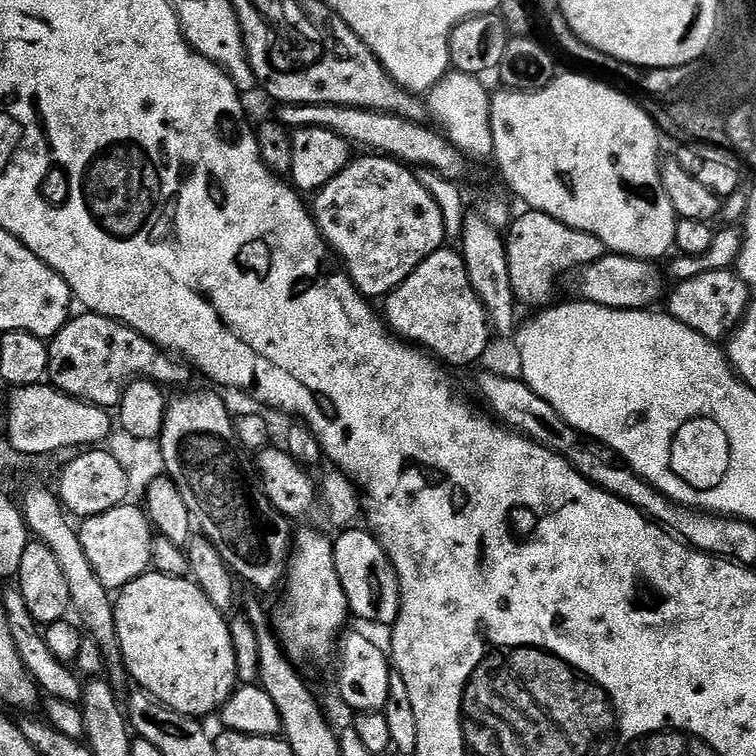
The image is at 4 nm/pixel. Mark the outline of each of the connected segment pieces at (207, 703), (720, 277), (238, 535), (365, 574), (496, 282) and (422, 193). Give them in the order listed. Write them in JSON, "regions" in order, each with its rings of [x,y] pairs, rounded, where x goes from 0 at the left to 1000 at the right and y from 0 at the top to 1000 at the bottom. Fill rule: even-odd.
{"regions":[[[[197,754],[157,779],[151,803],[159,873],[190,915],[225,940],[258,950],[296,935],[315,909],[303,821],[258,770]]],[[[968,357],[931,360],[923,368],[898,372],[893,380],[894,382],[889,388],[885,385],[881,392],[884,417],[943,452],[962,451],[984,419],[984,411],[992,401],[988,373]]],[[[249,519],[234,529],[224,528],[209,583],[220,628],[235,643],[263,702],[290,725],[308,758],[339,778],[372,771],[389,718],[389,698],[349,652],[349,636],[317,589],[300,532],[286,519]]],[[[460,698],[450,710],[443,710],[442,749],[452,770],[452,780],[460,792],[460,807],[467,816],[488,820],[492,825],[517,828],[529,811],[529,771],[519,747],[519,739],[491,702]]],[[[620,279],[614,287],[614,298],[606,313],[606,332],[616,347],[616,357],[622,362],[622,373],[646,413],[649,433],[657,440],[672,442],[684,433],[683,386],[675,373],[675,352],[672,351],[672,324],[669,312],[660,302],[655,302],[634,279]]],[[[476,204],[467,210],[459,220],[444,231],[440,238],[431,241],[431,246],[417,255],[415,263],[411,266],[410,279],[418,288],[418,298],[423,302],[423,307],[434,319],[434,327],[452,345],[454,353],[458,356],[460,366],[471,374],[471,382],[478,386],[484,394],[492,392],[503,392],[501,394],[512,393],[515,386],[526,380],[532,373],[537,373],[537,368],[542,368],[542,362],[556,348],[563,341],[569,341],[569,336],[574,336],[579,329],[589,327],[590,308],[587,304],[587,290],[585,288],[585,278],[579,272],[577,263],[569,257],[569,251],[563,251],[563,246],[558,246],[558,241],[553,241],[549,226],[541,218],[519,210],[516,206],[507,204]]]]}

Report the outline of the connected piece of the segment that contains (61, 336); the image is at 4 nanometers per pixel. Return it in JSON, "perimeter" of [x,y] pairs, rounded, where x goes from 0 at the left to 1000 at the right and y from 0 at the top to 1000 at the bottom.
{"perimeter":[[[106,417],[111,418],[103,419],[102,423],[101,419],[91,422],[85,435],[69,446],[63,455],[62,501],[77,517],[99,528],[111,529],[114,533],[127,534],[132,540],[148,542],[164,525],[165,513],[181,500],[204,503],[213,511],[247,505],[249,492],[251,493],[250,483],[229,474],[218,462],[210,460],[202,450],[194,450],[192,444],[183,442],[183,437],[177,437],[171,429],[163,429],[159,423],[147,423],[143,418]]]}

